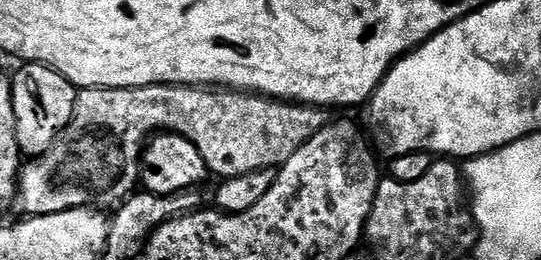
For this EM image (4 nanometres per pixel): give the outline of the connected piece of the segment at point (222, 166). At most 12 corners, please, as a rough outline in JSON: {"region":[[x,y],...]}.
{"region":[[198,86],[81,89],[25,161],[24,214],[115,207],[157,132],[217,179],[279,168],[319,106]]}

